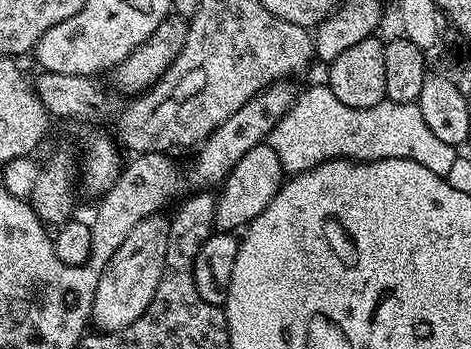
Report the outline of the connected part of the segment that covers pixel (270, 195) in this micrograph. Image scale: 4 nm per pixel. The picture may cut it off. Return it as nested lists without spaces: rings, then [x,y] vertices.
[[[269,142],[257,143],[252,149],[248,149],[248,153],[244,153],[244,157],[236,161],[232,173],[228,173],[226,180],[220,184],[216,195],[214,230],[241,232],[249,223],[256,221],[256,217],[260,217],[260,213],[264,213],[268,205],[272,205],[283,182],[284,172],[280,157],[276,157],[276,149],[272,149]]]

